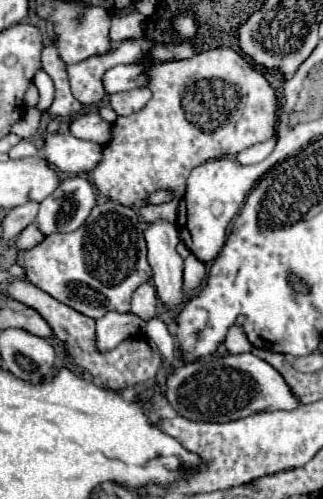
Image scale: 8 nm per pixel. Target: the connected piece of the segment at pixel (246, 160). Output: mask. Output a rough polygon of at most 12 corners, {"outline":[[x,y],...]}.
{"outline":[[274,140],[238,154],[240,164],[258,164],[274,150]]}

